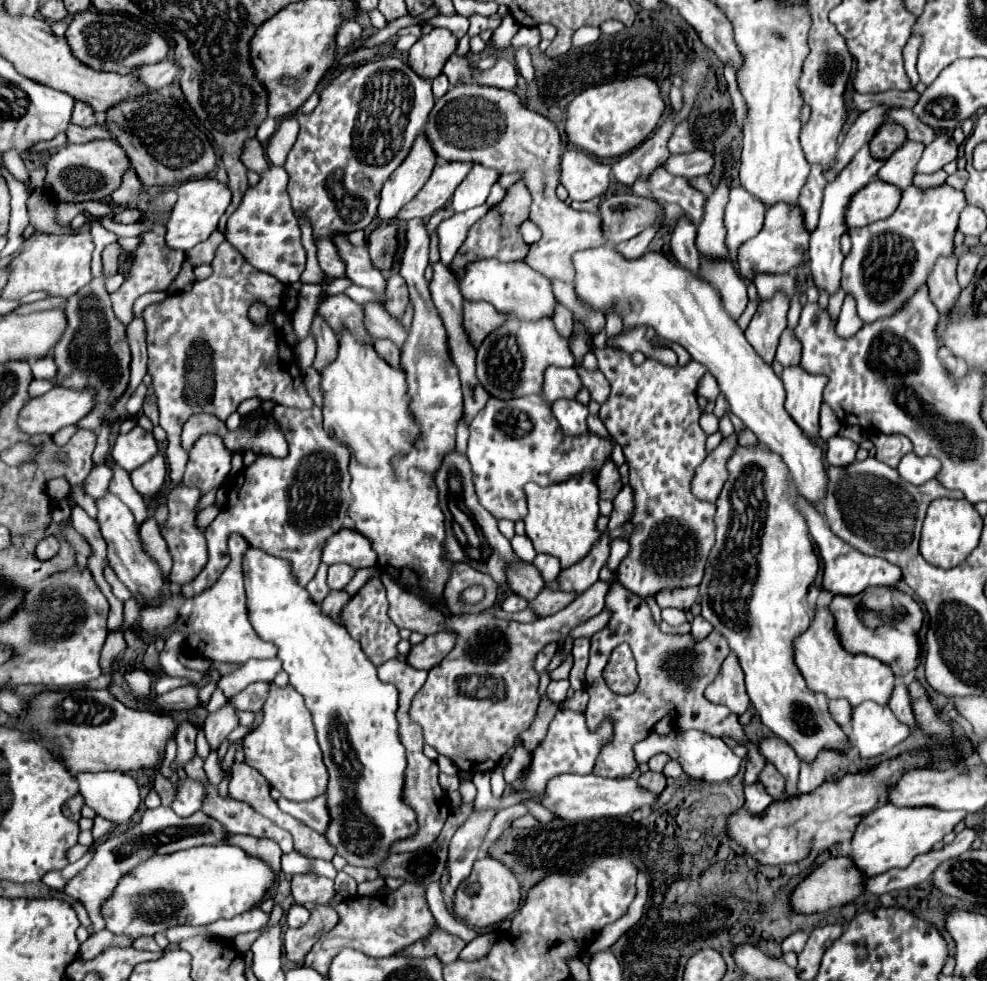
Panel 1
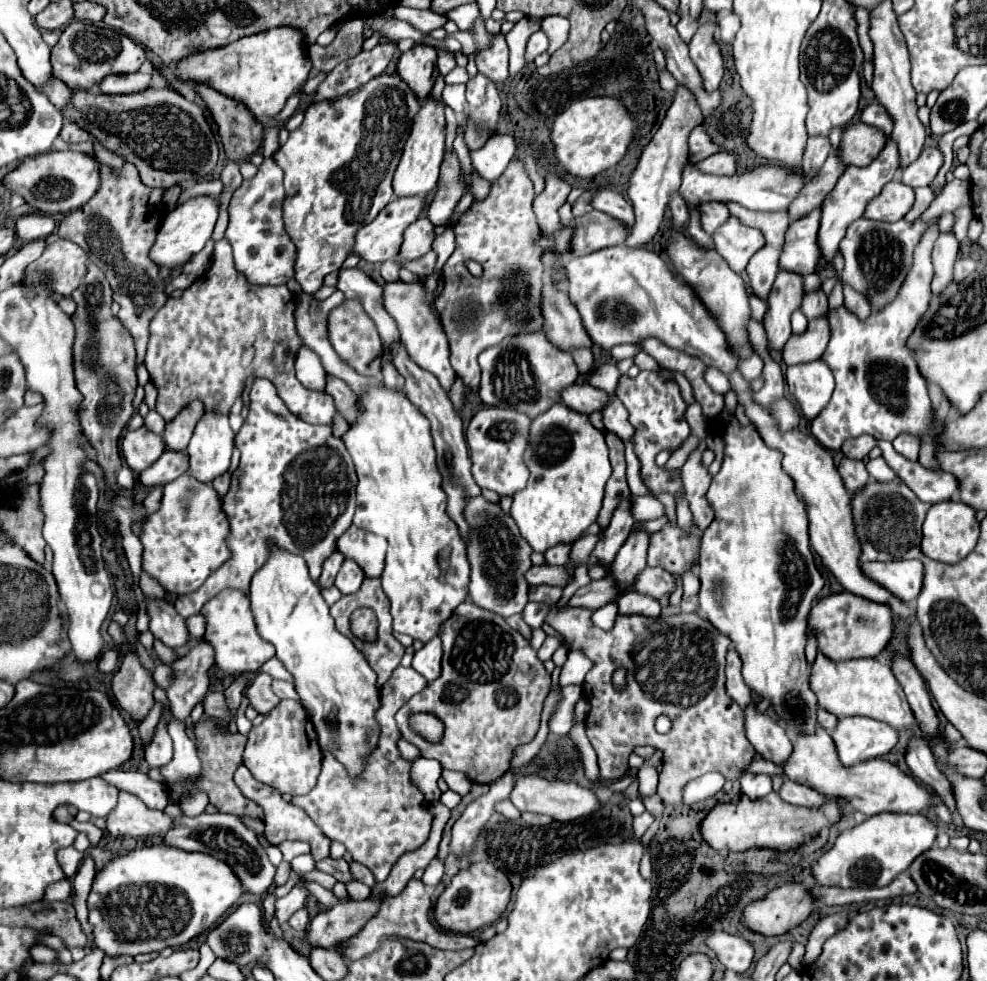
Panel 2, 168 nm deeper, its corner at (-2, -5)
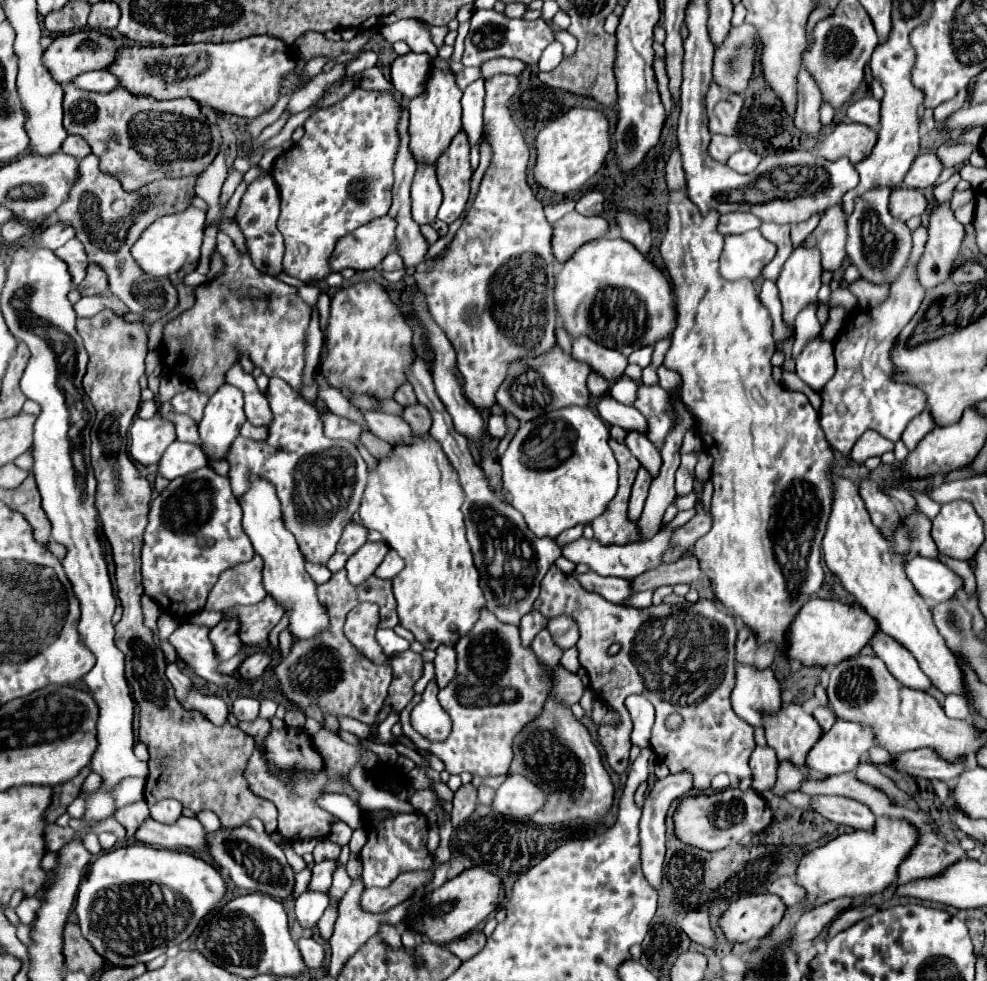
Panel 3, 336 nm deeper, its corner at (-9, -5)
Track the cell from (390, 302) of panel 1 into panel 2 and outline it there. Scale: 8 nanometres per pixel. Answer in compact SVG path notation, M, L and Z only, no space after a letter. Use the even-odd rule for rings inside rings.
M385 261L385 263L383 263L381 275L383 275L385 281L391 281L391 283L401 281L401 277L399 277L399 267L397 267L393 261Z

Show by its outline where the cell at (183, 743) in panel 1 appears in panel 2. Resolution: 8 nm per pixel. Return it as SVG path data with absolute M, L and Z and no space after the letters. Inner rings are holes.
M207 643L191 649L183 659L167 665L171 669L171 685L167 687L167 699L171 715L177 721L187 721L193 707L209 691L207 671L213 667L213 649Z

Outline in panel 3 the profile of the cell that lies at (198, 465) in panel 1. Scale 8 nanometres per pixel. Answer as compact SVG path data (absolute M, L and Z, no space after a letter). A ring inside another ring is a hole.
M222 385L210 397L200 421L200 439L204 453L208 453L210 459L224 457L228 445L238 437L244 421L244 397L240 389Z

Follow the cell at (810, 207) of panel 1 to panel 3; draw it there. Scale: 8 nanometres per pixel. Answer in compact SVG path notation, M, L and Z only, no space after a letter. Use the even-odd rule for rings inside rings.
M804 61L800 65L800 71L798 71L798 79L796 79L796 97L798 97L798 103L796 103L796 117L794 117L794 123L800 131L806 131L808 135L812 137L820 137L820 129L822 129L822 123L820 123L820 117L818 117L818 107L820 107L820 101L822 101L822 95L820 95L820 89L814 81L814 77L810 75L810 71L806 69Z

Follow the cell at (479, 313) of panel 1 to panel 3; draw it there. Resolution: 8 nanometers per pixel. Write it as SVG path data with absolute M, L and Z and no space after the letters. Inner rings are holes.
M494 75L492 79L486 79L486 97L484 97L484 141L492 147L492 161L480 181L480 189L476 195L476 201L472 205L472 209L468 211L462 227L456 231L454 239L444 247L444 251L438 253L438 257L428 259L424 263L420 263L414 271L414 279L416 279L416 287L424 293L428 309L432 319L436 321L436 325L440 325L440 329L446 333L448 341L452 343L454 351L456 351L456 367L462 375L462 389L464 395L468 397L468 401L478 407L478 409L490 409L492 405L496 405L496 391L498 387L504 383L506 373L508 373L508 365L518 361L518 359L526 359L526 357L538 357L544 355L548 351L552 351L556 347L556 307L554 307L554 257L552 257L552 225L546 221L544 217L544 205L534 197L532 189L526 183L526 167L528 167L528 147L524 143L524 135L522 131L516 127L516 123L512 121L512 115L506 107L506 103L510 101L510 97L518 91L518 77L514 75Z

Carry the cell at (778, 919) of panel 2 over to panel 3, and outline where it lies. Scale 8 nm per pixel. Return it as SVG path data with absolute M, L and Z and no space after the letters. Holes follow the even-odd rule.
M746 895L730 903L730 907L720 915L718 925L728 943L756 941L762 939L772 925L780 923L784 909L784 903L776 895Z

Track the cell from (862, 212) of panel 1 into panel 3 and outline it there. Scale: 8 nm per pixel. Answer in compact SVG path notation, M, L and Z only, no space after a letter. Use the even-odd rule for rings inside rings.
M894 189L890 197L890 213L900 221L908 221L910 217L922 215L928 207L928 199L922 191L916 189Z

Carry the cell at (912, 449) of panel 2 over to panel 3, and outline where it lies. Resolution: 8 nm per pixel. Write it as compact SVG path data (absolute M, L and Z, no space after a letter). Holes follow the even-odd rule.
M922 411L918 417L914 417L902 434L902 441L910 451L918 445L918 441L934 429L934 421L928 411Z

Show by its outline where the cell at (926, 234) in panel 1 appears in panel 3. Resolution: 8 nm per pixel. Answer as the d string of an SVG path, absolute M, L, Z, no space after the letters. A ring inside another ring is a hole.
M876 187L856 197L854 211L848 217L848 243L846 251L850 261L860 269L862 279L872 283L892 283L902 273L906 259L912 249L912 235L902 221L890 215L888 203L884 201L884 189Z

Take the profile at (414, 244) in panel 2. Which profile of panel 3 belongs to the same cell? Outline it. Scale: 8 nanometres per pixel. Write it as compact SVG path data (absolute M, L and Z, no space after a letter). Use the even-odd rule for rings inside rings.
M418 165L412 179L412 219L416 223L432 223L436 219L438 207L442 203L442 191L436 181L434 165Z

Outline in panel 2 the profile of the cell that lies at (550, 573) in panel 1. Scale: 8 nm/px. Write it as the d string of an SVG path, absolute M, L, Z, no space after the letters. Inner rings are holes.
M557 545L553 549L549 549L549 553L545 553L545 563L551 567L563 567L569 561L569 549L571 545Z

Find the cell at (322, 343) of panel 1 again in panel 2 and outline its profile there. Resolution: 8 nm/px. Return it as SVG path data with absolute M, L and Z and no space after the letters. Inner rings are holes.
M327 375L327 387L325 391L335 399L335 407L337 411L347 419L353 421L353 413L357 413L357 403L355 403L355 395L349 389L349 385L345 381L341 381L335 375Z

